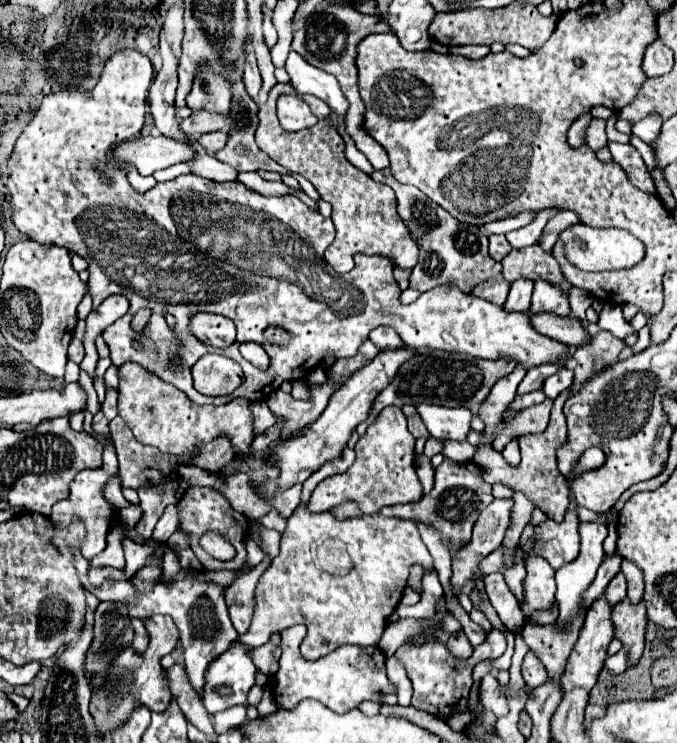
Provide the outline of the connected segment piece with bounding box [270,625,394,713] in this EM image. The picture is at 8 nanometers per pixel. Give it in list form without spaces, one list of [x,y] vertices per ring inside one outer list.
[[[302,625],[282,631],[280,669],[270,683],[278,709],[294,709],[302,699],[316,699],[334,713],[346,713],[366,699],[380,701],[384,693],[394,693],[394,687],[386,677],[386,657],[378,647],[368,647],[366,653],[366,647],[342,645],[316,661],[308,661],[300,655],[300,643],[304,637],[306,627]]]

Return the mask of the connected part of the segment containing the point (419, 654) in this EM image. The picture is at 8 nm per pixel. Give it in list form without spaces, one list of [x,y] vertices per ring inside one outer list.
[[[498,631],[490,633],[490,639],[486,645],[475,647],[472,657],[468,661],[460,661],[454,659],[446,647],[446,643],[434,641],[430,639],[426,645],[416,647],[416,645],[402,645],[396,651],[396,659],[404,665],[408,679],[412,681],[414,687],[414,695],[412,695],[412,705],[428,711],[432,715],[436,715],[438,719],[442,719],[444,723],[454,715],[454,713],[464,713],[468,711],[468,695],[470,695],[470,687],[472,687],[472,669],[480,663],[480,661],[490,661],[490,659],[498,659],[506,649],[506,641],[504,635],[500,635]]]

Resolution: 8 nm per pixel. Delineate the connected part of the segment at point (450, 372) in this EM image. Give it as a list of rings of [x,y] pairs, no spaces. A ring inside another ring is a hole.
[[[422,349],[418,351],[412,359],[408,359],[406,363],[402,363],[402,367],[398,369],[396,377],[392,379],[392,383],[380,391],[380,395],[374,399],[374,405],[370,409],[368,419],[356,427],[358,435],[364,435],[368,425],[378,417],[378,413],[388,407],[388,405],[414,405],[414,403],[434,403],[434,405],[444,405],[444,407],[466,407],[466,409],[474,409],[474,405],[480,405],[492,385],[502,379],[504,375],[512,373],[516,367],[514,359],[496,359],[496,361],[488,361],[488,359],[476,359],[470,355],[456,355],[456,353],[444,353],[444,351],[436,351],[436,349]]]

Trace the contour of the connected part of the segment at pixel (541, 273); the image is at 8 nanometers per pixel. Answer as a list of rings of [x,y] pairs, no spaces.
[[[538,245],[532,247],[522,247],[522,249],[512,249],[504,259],[502,259],[502,275],[512,283],[514,279],[550,279],[552,283],[558,283],[566,293],[570,289],[570,283],[562,277],[558,261],[550,255],[544,253]]]

